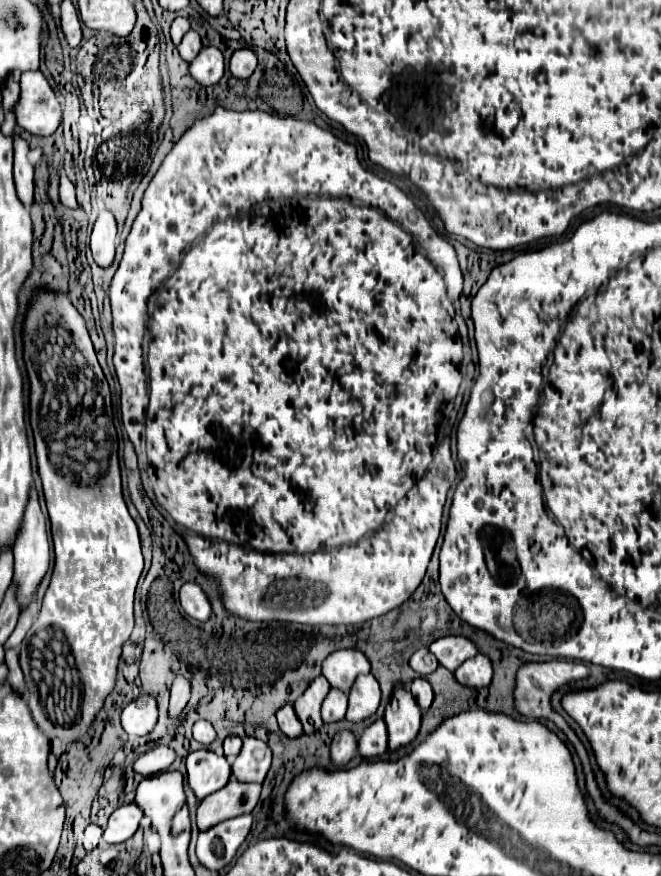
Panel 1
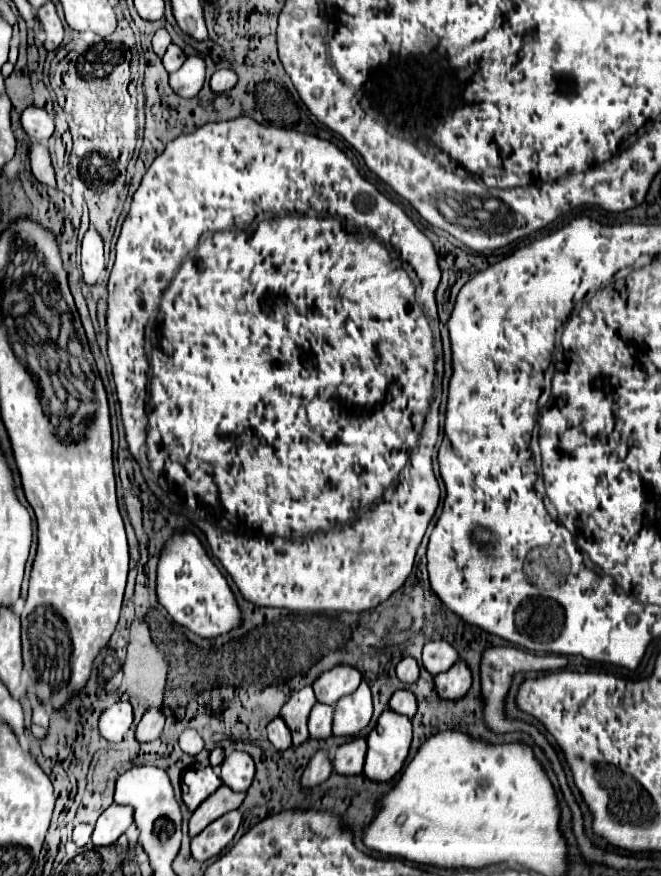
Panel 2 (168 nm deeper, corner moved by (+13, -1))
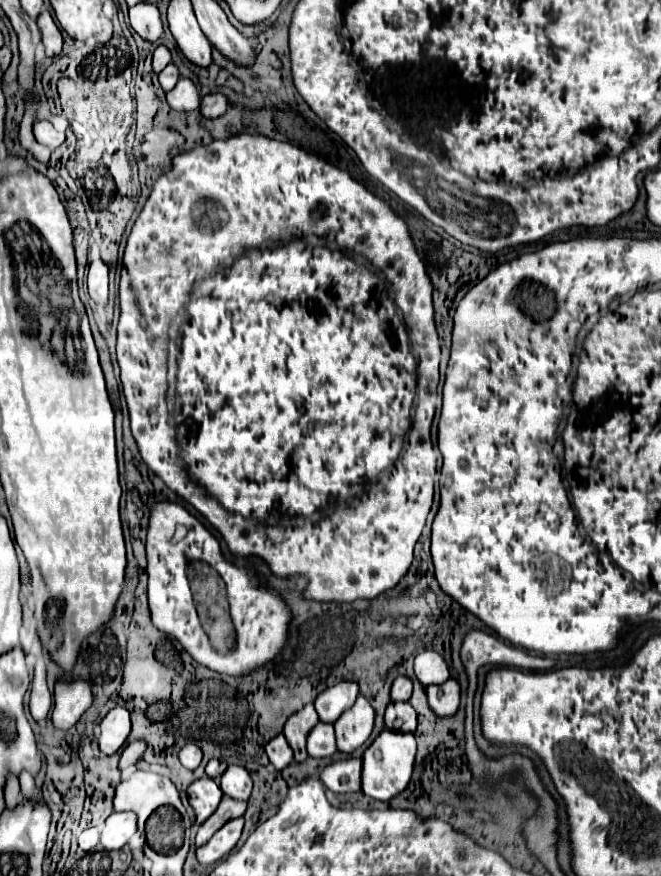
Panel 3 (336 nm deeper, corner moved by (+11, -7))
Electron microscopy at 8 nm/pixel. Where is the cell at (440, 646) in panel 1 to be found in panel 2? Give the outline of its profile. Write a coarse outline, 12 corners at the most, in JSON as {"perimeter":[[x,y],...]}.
{"perimeter":[[445,640],[423,646],[423,668],[433,676],[449,670],[457,660]]}

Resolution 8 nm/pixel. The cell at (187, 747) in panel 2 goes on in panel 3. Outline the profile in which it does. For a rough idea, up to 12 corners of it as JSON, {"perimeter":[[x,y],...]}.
{"perimeter":[[185,744],[179,752],[181,764],[195,770],[201,764],[201,748]]}

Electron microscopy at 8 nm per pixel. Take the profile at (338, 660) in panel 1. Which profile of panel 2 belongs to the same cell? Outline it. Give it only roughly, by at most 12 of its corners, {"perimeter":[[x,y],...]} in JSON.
{"perimeter":[[339,664],[313,684],[321,704],[353,694],[361,672]]}

